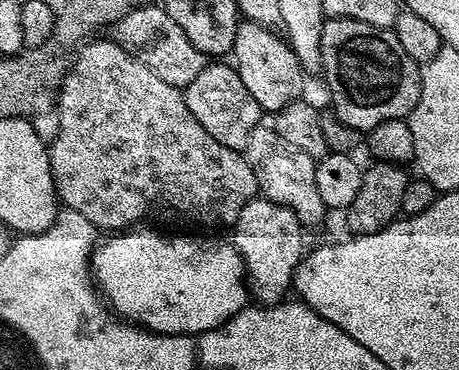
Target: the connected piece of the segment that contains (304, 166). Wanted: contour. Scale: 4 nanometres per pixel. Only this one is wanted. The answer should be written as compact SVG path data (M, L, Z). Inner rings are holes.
M262 124L256 126L251 132L251 140L247 140L247 148L243 153L249 162L251 172L255 172L258 191L264 197L270 198L275 204L283 204L287 208L291 208L291 212L297 214L302 227L317 226L324 220L325 214L327 215L327 207L323 204L323 196L319 196L319 188L315 188L317 162L311 156L307 156L307 152L295 148L295 144L287 144L287 140L283 140L283 136L279 136L279 132L275 132L272 125Z

